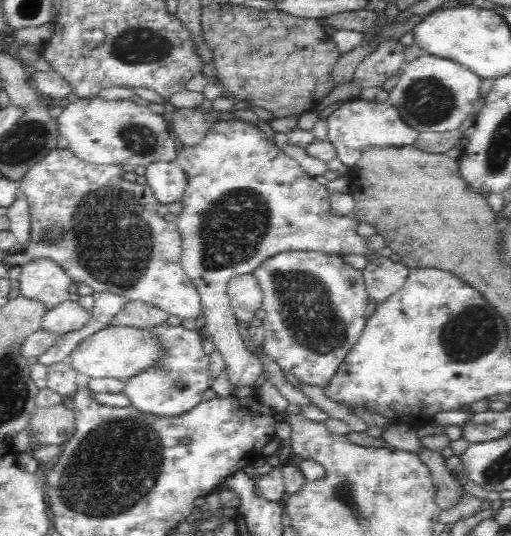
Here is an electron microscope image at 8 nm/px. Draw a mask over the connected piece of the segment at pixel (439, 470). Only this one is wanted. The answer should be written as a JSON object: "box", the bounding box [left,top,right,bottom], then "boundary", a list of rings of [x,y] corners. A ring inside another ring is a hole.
{"box":[417,448,466,511],"boundary":[[[424,448],[418,451],[417,455],[430,469],[434,485],[434,501],[438,511],[450,510],[456,506],[466,492],[442,462],[441,453]]]}

